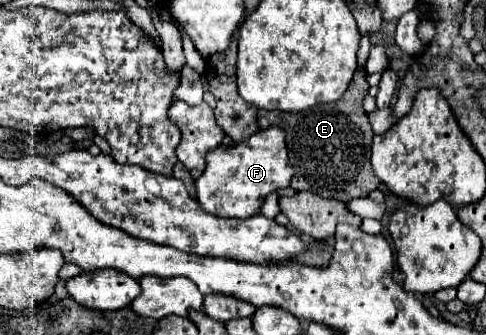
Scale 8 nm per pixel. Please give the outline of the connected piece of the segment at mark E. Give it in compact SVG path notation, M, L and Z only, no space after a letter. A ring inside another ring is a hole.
M364 70L354 74L354 82L348 86L346 94L332 102L314 106L306 112L258 112L260 128L282 126L286 130L286 144L290 154L290 164L294 166L292 188L296 192L312 192L322 198L334 198L338 202L348 202L352 198L366 198L376 190L382 180L370 168L370 146L372 146L372 128L362 108L362 98L368 94L368 82Z

